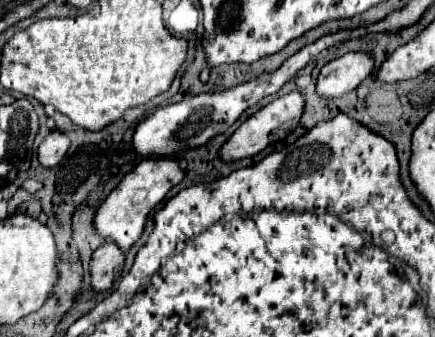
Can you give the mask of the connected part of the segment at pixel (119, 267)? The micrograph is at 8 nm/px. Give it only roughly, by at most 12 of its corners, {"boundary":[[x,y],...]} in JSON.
{"boundary":[[103,243],[91,257],[91,287],[111,289],[123,271],[125,255]]}

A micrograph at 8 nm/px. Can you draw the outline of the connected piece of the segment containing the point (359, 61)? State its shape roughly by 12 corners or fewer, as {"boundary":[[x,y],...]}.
{"boundary":[[369,53],[329,61],[317,79],[319,97],[341,97],[373,71]]}

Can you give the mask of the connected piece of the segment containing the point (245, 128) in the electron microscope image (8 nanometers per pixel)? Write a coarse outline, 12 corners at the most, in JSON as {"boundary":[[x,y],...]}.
{"boundary":[[293,91],[261,107],[217,151],[225,163],[285,139],[303,113]]}

